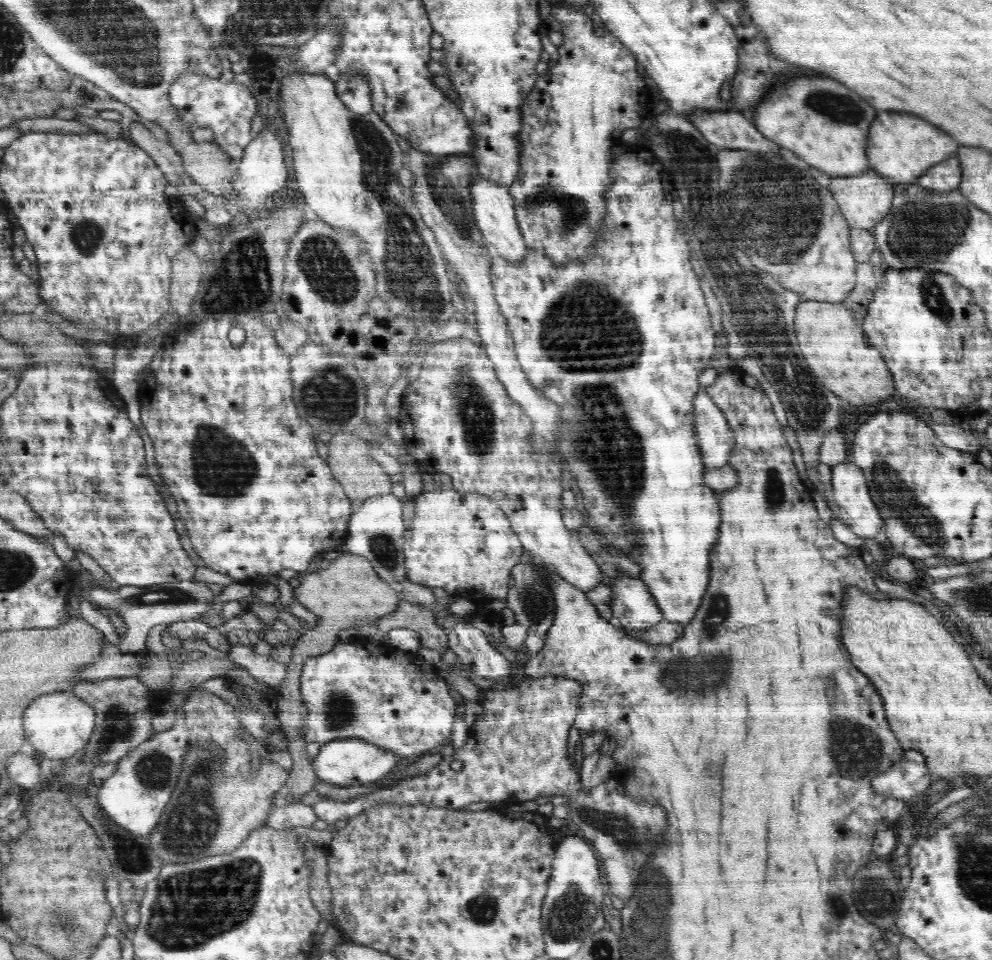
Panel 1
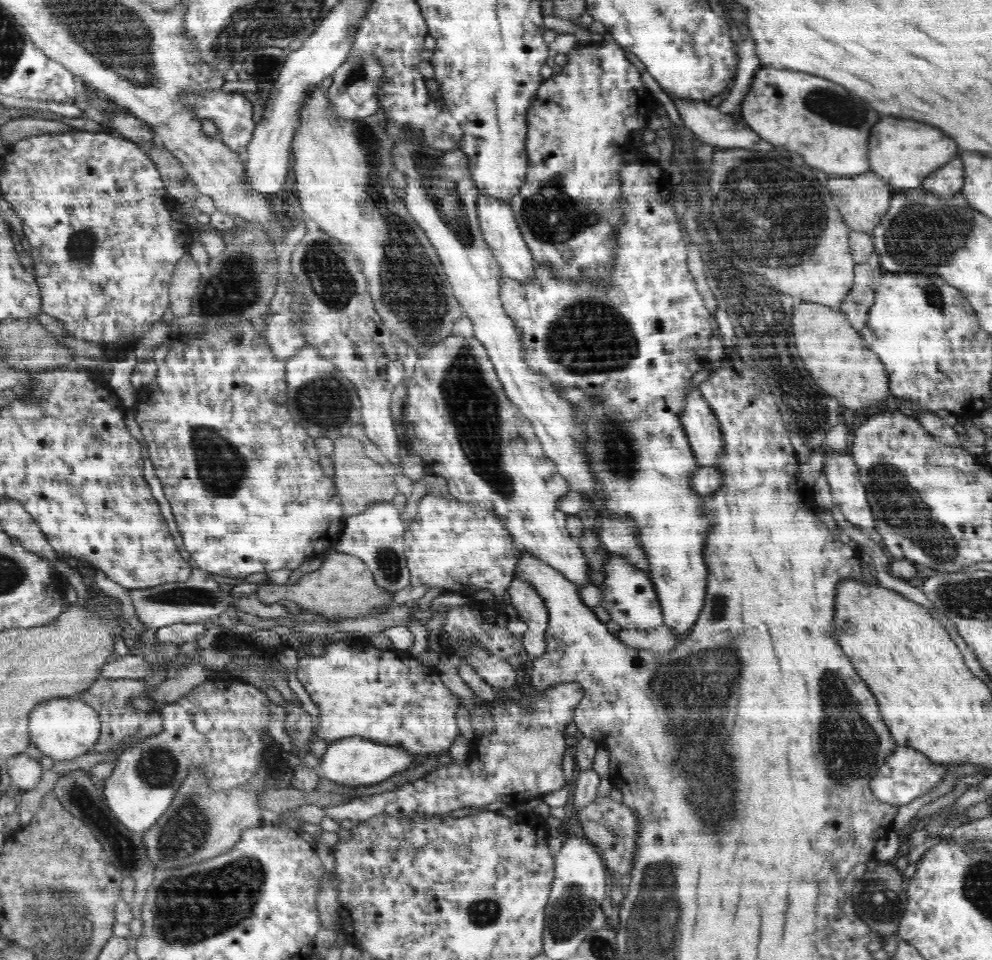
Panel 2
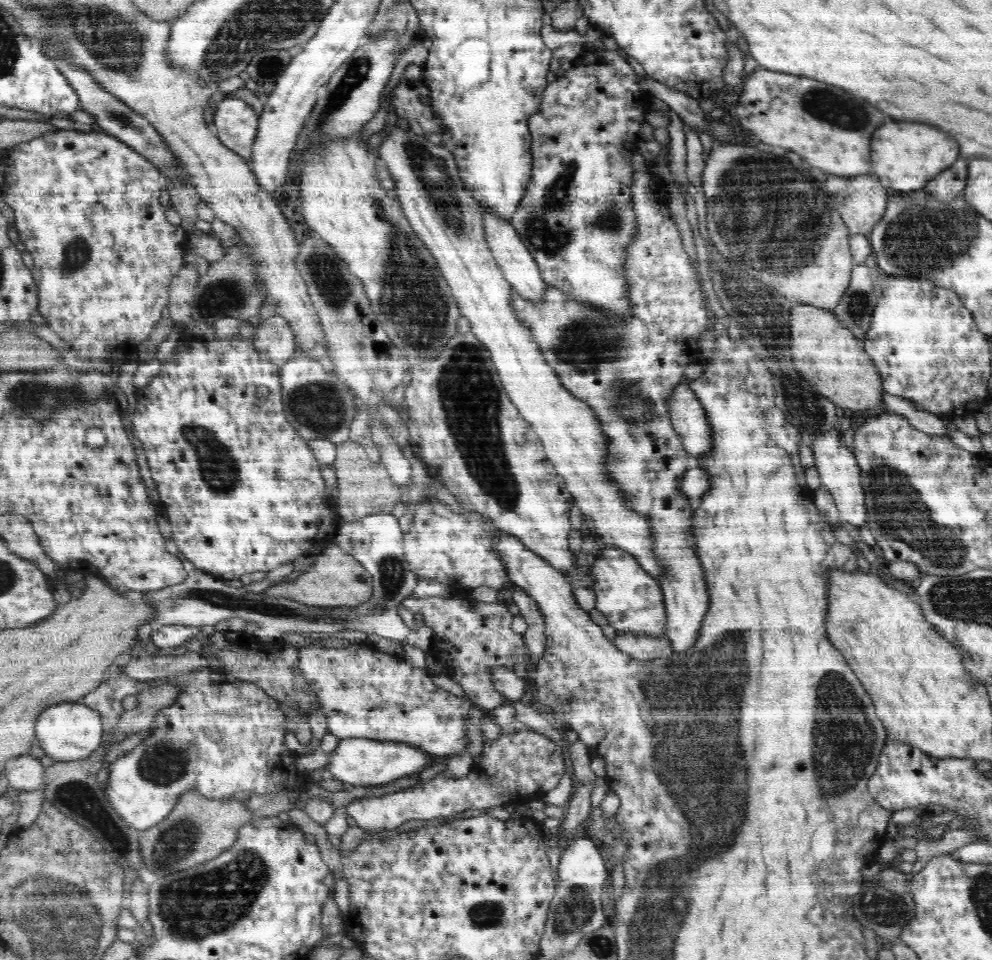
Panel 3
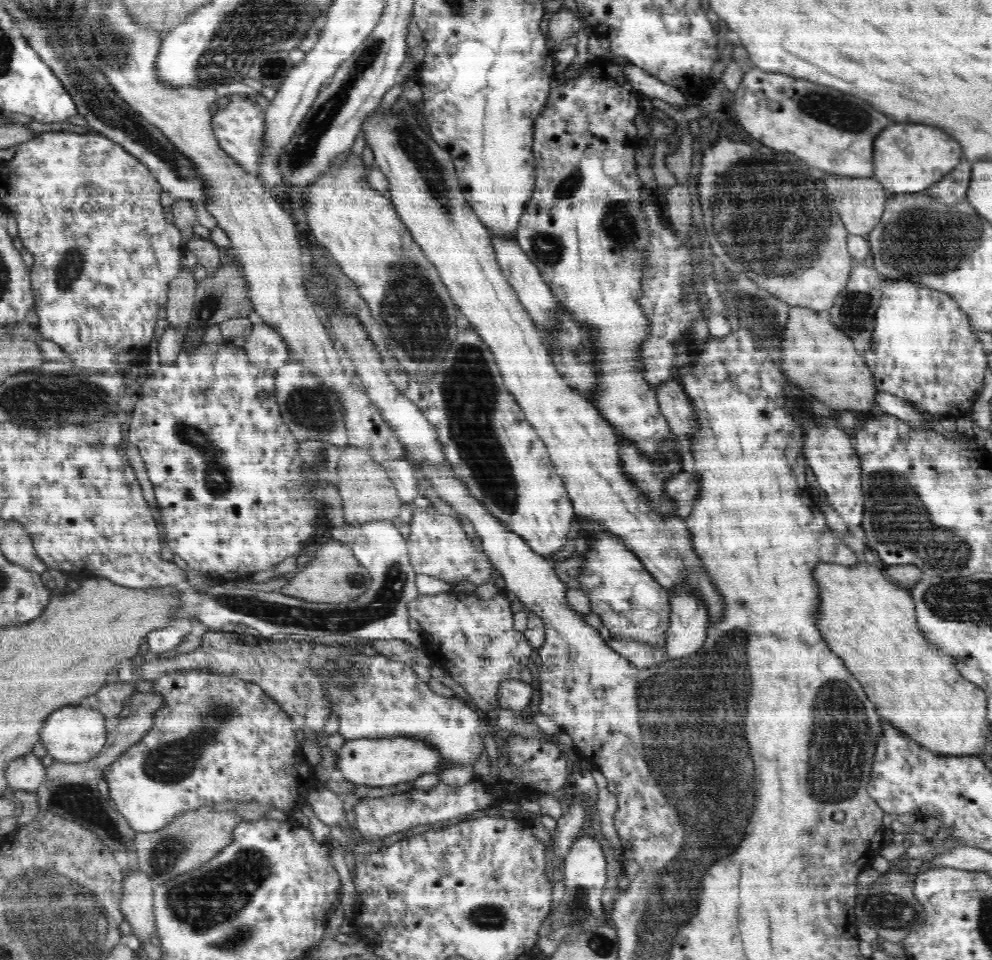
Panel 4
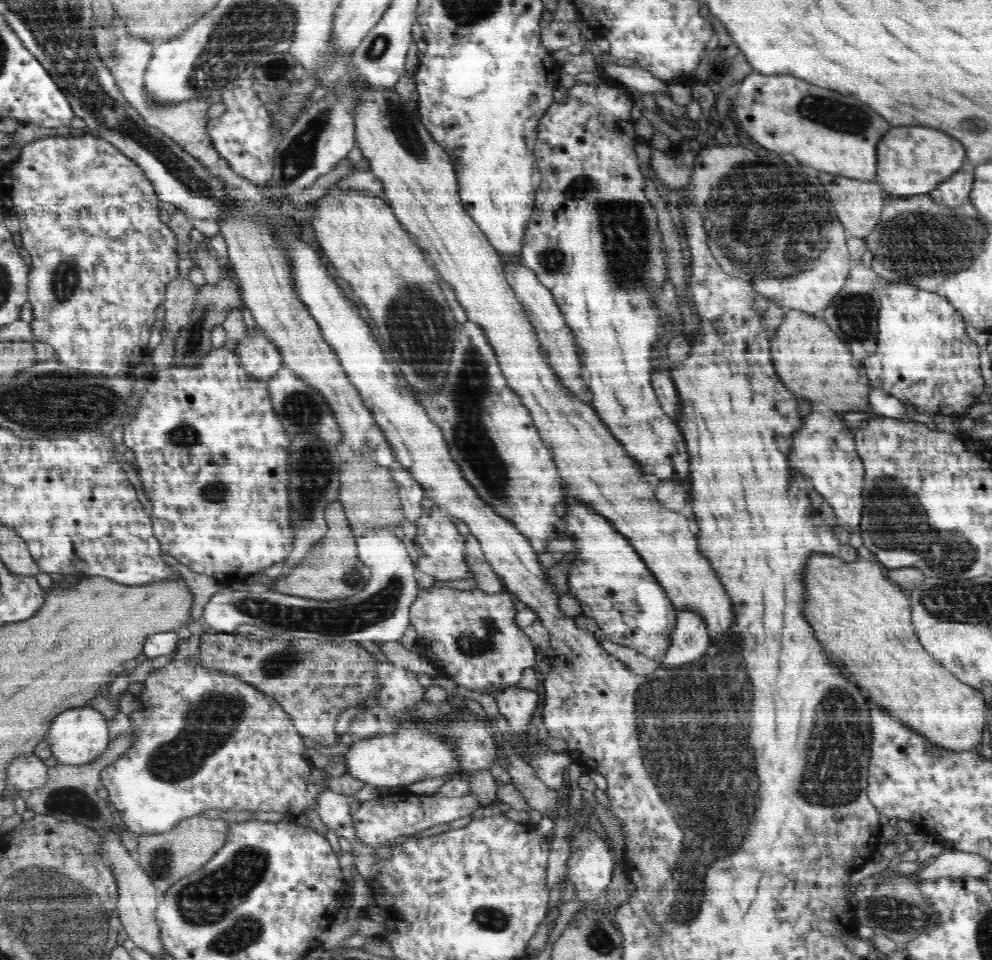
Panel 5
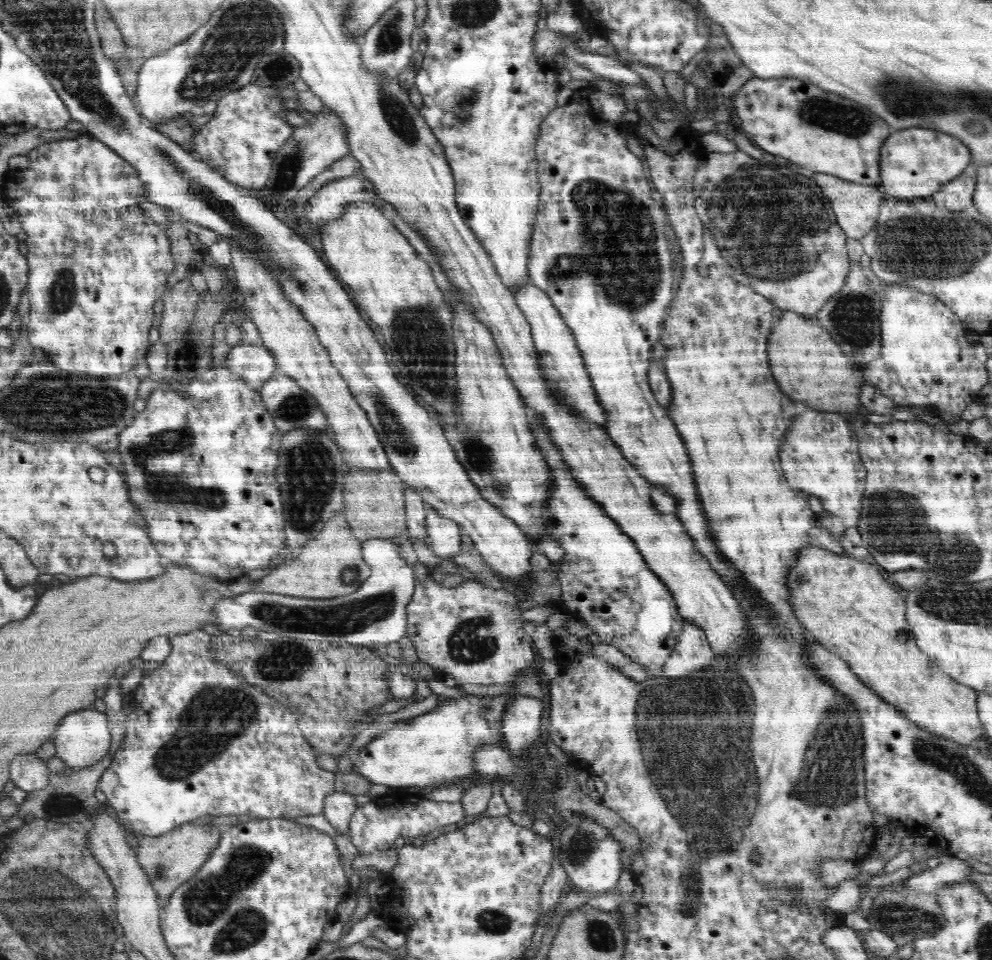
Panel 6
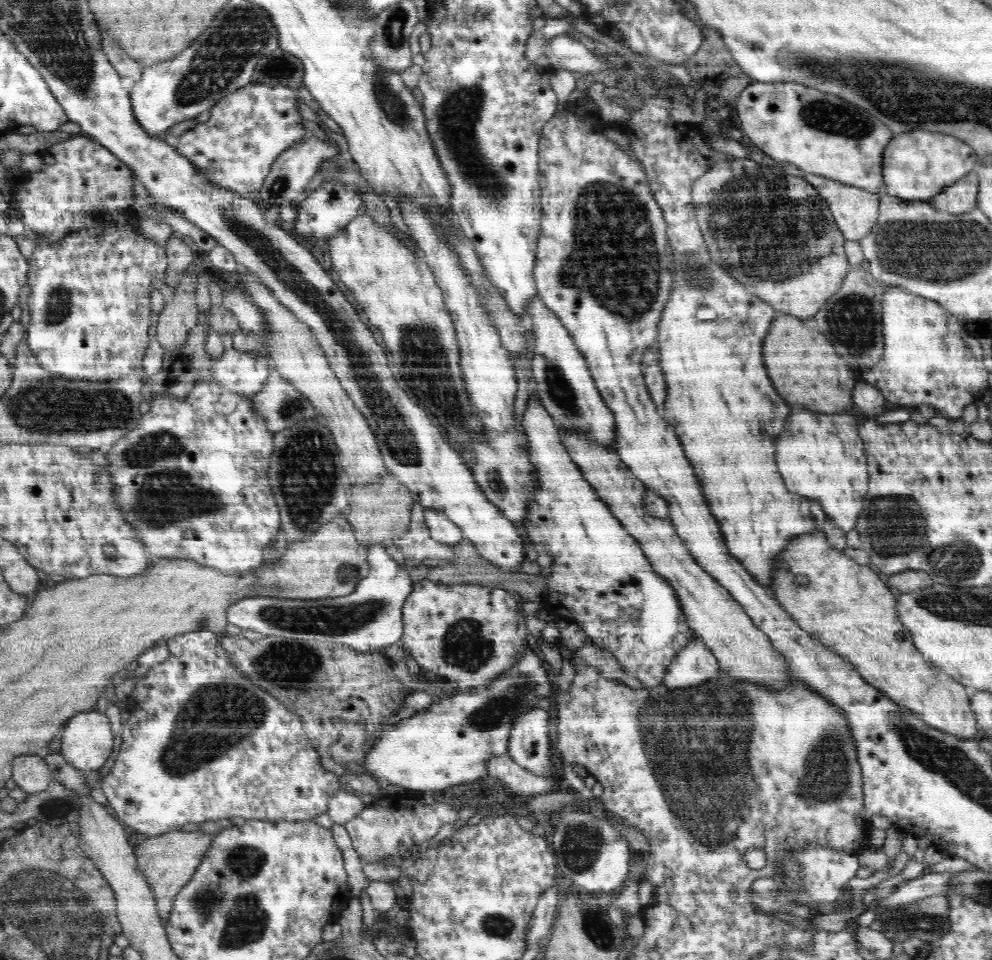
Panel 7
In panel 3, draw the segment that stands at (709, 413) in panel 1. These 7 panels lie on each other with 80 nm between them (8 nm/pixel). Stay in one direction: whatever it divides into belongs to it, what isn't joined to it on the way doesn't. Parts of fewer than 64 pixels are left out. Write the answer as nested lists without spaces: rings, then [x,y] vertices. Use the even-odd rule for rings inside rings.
[[[686,382],[672,390],[672,396],[668,400],[668,415],[672,429],[684,445],[684,451],[688,456],[696,456],[698,460],[702,460],[702,456],[710,452],[714,439],[704,407]]]

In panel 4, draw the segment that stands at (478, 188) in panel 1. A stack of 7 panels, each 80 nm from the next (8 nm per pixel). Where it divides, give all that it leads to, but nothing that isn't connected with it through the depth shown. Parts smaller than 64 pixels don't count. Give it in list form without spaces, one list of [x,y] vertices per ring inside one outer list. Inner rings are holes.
[[[491,235],[492,245],[496,251],[496,260],[511,287],[516,291],[521,305],[528,311],[534,325],[541,331],[550,332],[556,324],[556,302],[557,299],[552,294],[551,288],[544,282],[538,267],[526,256],[520,248],[516,238],[502,238]]]

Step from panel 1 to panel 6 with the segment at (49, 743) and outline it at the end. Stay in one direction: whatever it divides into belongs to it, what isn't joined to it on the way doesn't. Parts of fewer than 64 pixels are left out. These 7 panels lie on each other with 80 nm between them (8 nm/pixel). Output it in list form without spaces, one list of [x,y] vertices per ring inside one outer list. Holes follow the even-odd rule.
[[[94,708],[78,709],[64,716],[56,728],[54,738],[55,749],[58,758],[62,759],[72,769],[88,768],[102,760],[110,750],[110,723],[106,715]]]

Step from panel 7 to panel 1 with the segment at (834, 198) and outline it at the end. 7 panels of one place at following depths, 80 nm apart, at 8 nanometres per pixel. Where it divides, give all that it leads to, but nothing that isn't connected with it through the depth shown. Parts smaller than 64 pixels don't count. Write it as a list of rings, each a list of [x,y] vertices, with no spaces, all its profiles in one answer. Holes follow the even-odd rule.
[[[875,171],[850,177],[832,177],[829,189],[839,204],[842,214],[846,216],[850,228],[872,231],[891,209],[895,195],[895,186]]]

